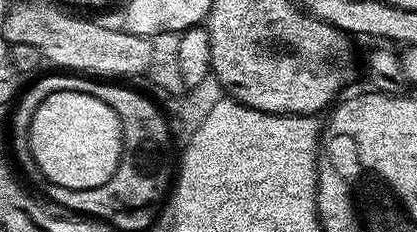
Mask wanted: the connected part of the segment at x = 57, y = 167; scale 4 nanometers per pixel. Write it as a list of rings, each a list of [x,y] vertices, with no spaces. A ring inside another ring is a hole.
[[[57,91],[46,96],[33,112],[31,155],[48,183],[61,188],[96,188],[117,172],[122,154],[121,124],[106,99],[79,91]]]

